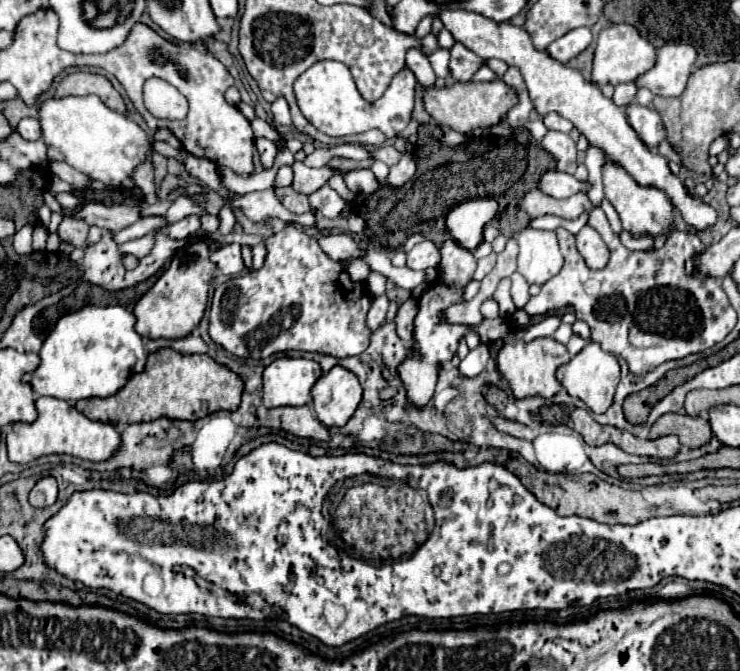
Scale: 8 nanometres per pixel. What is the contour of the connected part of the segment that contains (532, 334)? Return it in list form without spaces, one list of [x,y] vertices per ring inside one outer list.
[[[546,316],[542,322],[530,326],[524,334],[522,334],[522,340],[534,340],[534,338],[540,338],[540,336],[554,336],[556,328],[560,326],[560,316]]]

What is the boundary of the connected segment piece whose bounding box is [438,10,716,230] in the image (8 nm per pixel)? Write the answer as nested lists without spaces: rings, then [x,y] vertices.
[[[448,10],[438,14],[444,22],[444,28],[450,30],[454,40],[460,40],[466,48],[472,48],[478,56],[484,58],[500,58],[508,66],[516,66],[526,82],[526,88],[530,92],[530,98],[538,110],[540,116],[546,116],[550,112],[558,112],[560,116],[568,118],[576,128],[590,140],[592,146],[598,146],[608,160],[616,160],[620,166],[624,166],[630,176],[642,184],[642,186],[656,186],[668,194],[672,204],[682,212],[684,220],[694,226],[696,230],[708,228],[716,222],[714,208],[706,206],[698,198],[692,198],[678,176],[674,176],[668,170],[668,162],[658,152],[652,152],[644,146],[640,136],[634,132],[634,128],[626,120],[626,110],[618,108],[612,100],[608,100],[598,86],[584,80],[582,74],[574,68],[568,68],[548,56],[548,52],[538,52],[532,46],[532,40],[524,28],[512,26],[510,22],[494,22],[484,20],[484,16],[476,16],[468,10]]]

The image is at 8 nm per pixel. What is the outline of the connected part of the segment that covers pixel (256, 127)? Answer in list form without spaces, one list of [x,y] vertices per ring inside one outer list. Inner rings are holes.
[[[260,118],[252,120],[251,127],[255,138],[264,137],[268,138],[268,140],[278,140],[278,138],[280,138],[280,134],[278,134],[268,122],[264,122],[264,120],[260,120]]]

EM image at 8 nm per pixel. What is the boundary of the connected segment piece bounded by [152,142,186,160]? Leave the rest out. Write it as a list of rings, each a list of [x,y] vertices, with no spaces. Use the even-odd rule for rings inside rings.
[[[154,142],[152,148],[154,148],[158,154],[162,154],[162,156],[172,156],[172,158],[178,158],[178,160],[186,160],[186,152],[178,152],[176,148],[172,148],[172,146],[166,144],[166,142]]]

